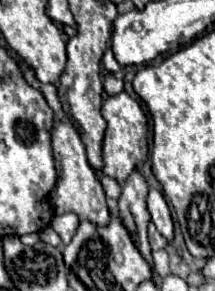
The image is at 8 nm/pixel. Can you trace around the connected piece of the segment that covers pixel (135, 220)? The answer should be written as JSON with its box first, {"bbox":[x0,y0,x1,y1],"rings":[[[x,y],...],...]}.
{"bbox":[118,169,154,267],"rings":[[[136,169],[122,185],[122,195],[118,199],[118,217],[122,225],[128,229],[128,233],[132,235],[136,249],[150,263],[150,267],[154,267],[152,251],[146,237],[146,227],[150,223],[150,213],[146,209],[146,193],[148,193],[148,185],[140,175],[140,171]]]}

